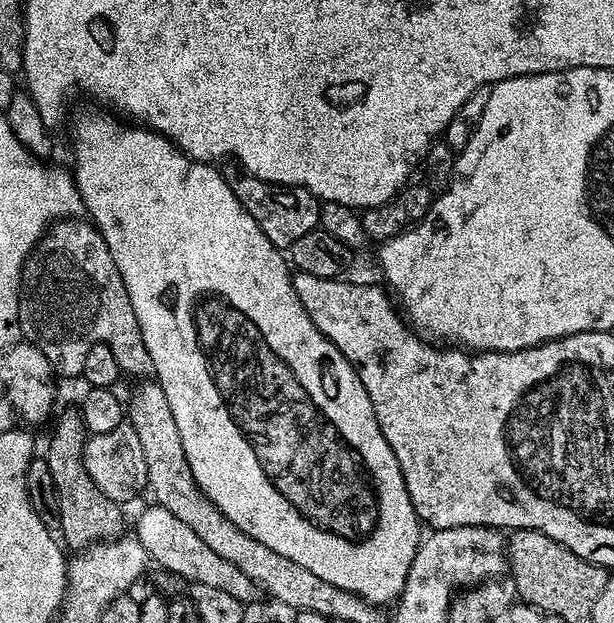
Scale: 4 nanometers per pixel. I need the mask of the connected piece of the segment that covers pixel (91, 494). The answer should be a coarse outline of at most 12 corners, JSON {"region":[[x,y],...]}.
{"region":[[80,412],[57,421],[44,454],[70,550],[126,532],[122,506],[87,475]]}

